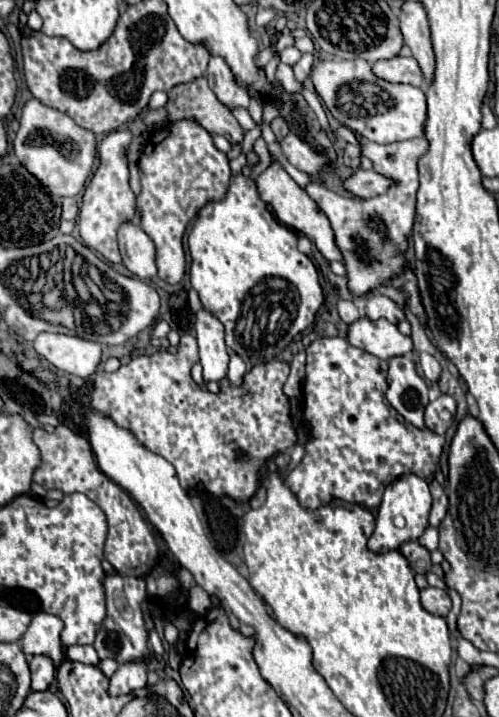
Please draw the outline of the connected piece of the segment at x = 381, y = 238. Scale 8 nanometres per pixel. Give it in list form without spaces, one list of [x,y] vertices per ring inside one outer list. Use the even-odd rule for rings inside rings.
[[[423,137],[419,139],[409,139],[409,141],[395,141],[389,145],[379,145],[379,143],[371,143],[367,141],[363,145],[363,155],[367,159],[371,159],[373,163],[373,171],[391,179],[391,187],[387,193],[379,195],[379,197],[371,197],[365,201],[333,201],[333,203],[323,203],[319,205],[319,209],[329,217],[333,233],[335,233],[335,243],[343,255],[343,265],[347,269],[347,285],[349,291],[353,295],[371,295],[375,289],[379,289],[381,285],[385,285],[389,279],[395,279],[397,275],[401,275],[401,271],[405,269],[405,253],[409,249],[409,241],[407,237],[411,235],[413,229],[413,219],[415,219],[415,193],[419,187],[419,179],[417,179],[417,159],[427,151],[427,143]],[[371,223],[379,223],[379,227],[371,227]]]

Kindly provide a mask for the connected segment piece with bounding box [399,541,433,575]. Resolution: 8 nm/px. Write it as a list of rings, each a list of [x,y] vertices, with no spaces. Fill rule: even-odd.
[[[407,541],[407,543],[403,543],[401,547],[399,547],[399,551],[409,559],[409,563],[411,563],[411,569],[415,571],[415,573],[427,573],[427,571],[431,571],[431,557],[429,557],[429,551],[419,543],[419,541]]]

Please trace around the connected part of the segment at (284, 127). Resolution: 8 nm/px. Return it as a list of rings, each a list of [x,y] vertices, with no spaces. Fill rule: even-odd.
[[[283,117],[273,119],[273,121],[271,121],[271,129],[273,129],[277,141],[281,141],[285,135],[289,135],[289,125],[287,125],[287,121],[285,121]]]

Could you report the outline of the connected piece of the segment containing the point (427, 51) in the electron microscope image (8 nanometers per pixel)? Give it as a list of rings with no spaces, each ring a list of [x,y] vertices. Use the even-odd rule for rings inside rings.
[[[403,1],[399,21],[401,21],[401,33],[405,39],[405,45],[409,45],[409,49],[413,51],[413,57],[419,61],[425,81],[429,83],[429,79],[433,77],[435,57],[433,57],[429,23],[427,23],[423,5],[419,1]]]

